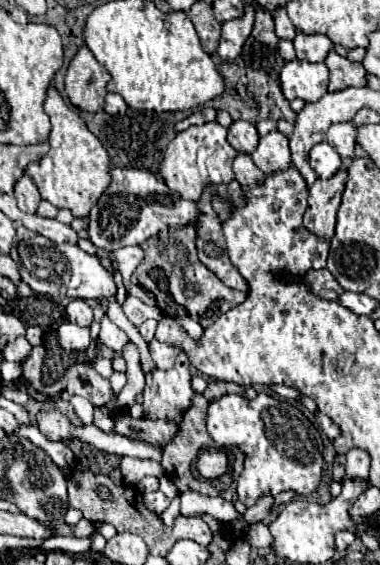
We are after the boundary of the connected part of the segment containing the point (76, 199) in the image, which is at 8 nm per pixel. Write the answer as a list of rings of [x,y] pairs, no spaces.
[[[57,89],[47,91],[45,99],[45,113],[51,119],[51,135],[49,135],[49,153],[39,161],[27,167],[27,175],[37,185],[41,199],[49,201],[57,209],[65,207],[75,217],[87,217],[91,207],[103,195],[103,191],[111,183],[109,175],[109,155],[101,141],[87,129],[85,121],[79,117],[77,109],[69,107]]]

